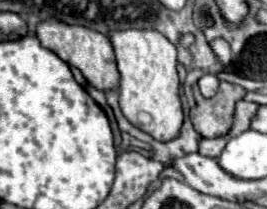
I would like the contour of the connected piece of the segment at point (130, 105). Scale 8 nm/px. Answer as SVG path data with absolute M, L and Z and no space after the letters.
M127 29L109 35L117 69L121 73L119 105L123 115L141 131L149 133L157 141L173 141L181 133L183 107L179 97L179 73L177 73L177 49L159 31Z

